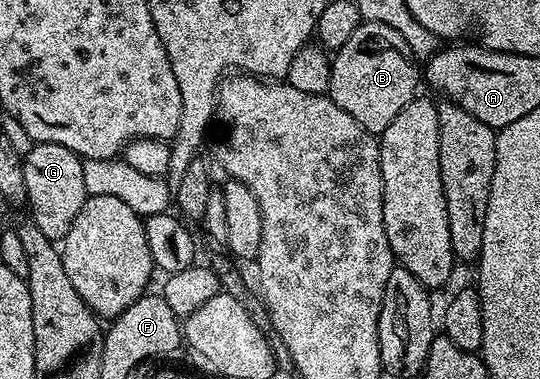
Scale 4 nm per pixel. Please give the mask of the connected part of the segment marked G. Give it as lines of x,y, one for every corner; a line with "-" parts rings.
35,143
32,148
31,152
26,152
22,156
25,193
27,194
25,207
26,210
31,210
30,222
35,223
37,229
41,229
41,233
45,233
45,237
49,237
53,241
62,241
69,233
69,225
73,225
77,213
81,213
81,205
85,205
85,201
89,198
87,177
83,174
83,160
78,155
74,155
69,149
65,149
65,145

